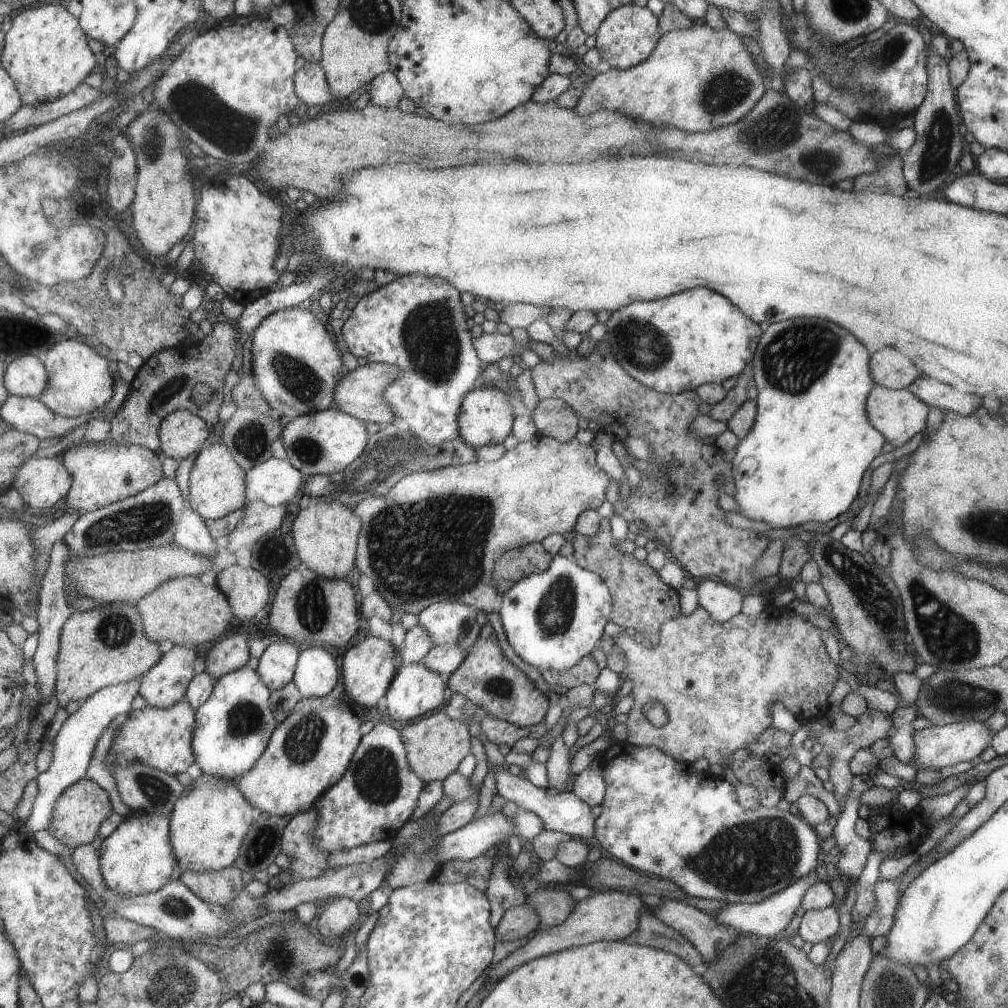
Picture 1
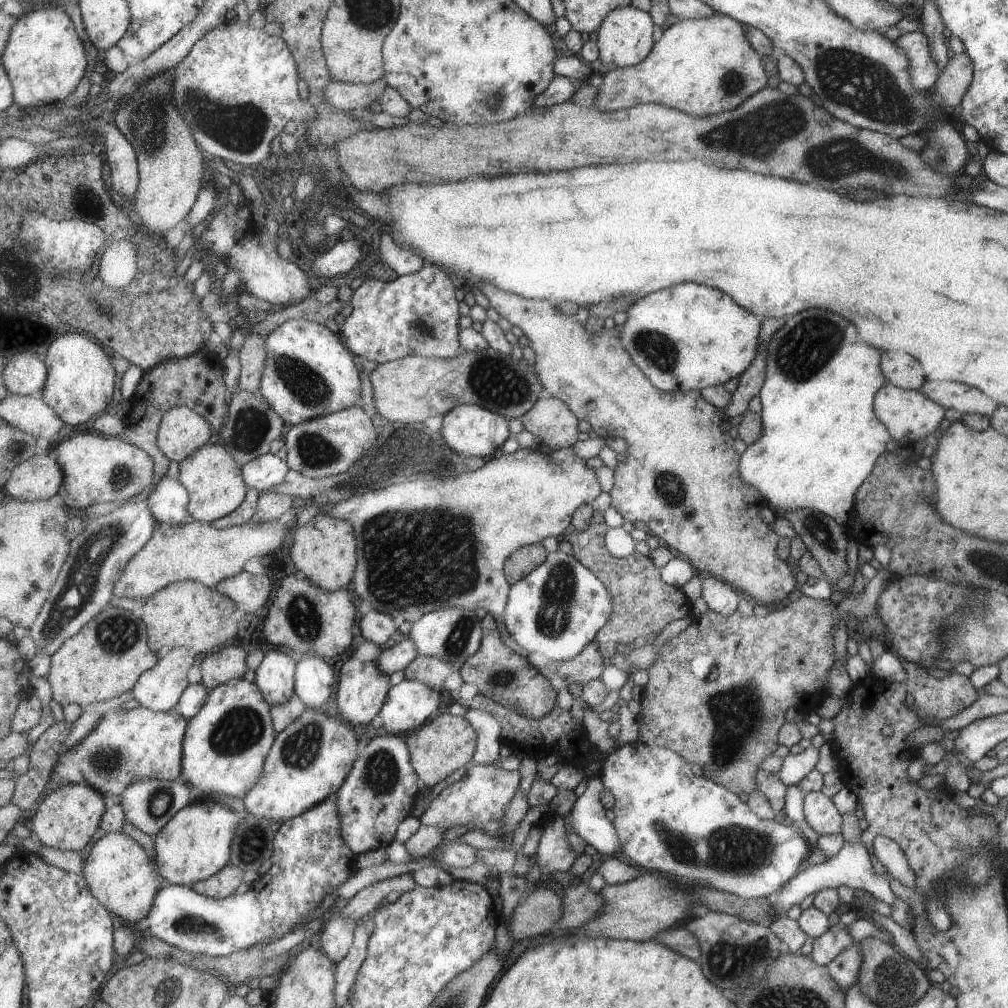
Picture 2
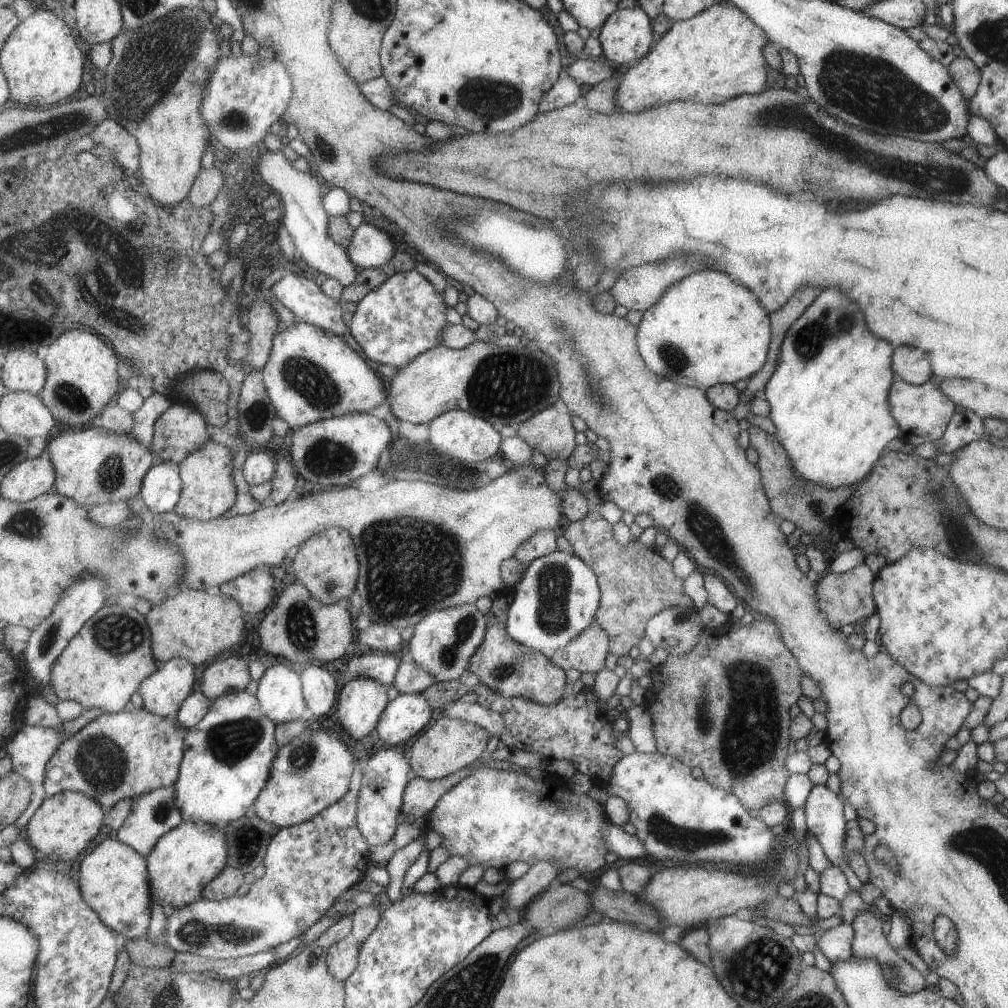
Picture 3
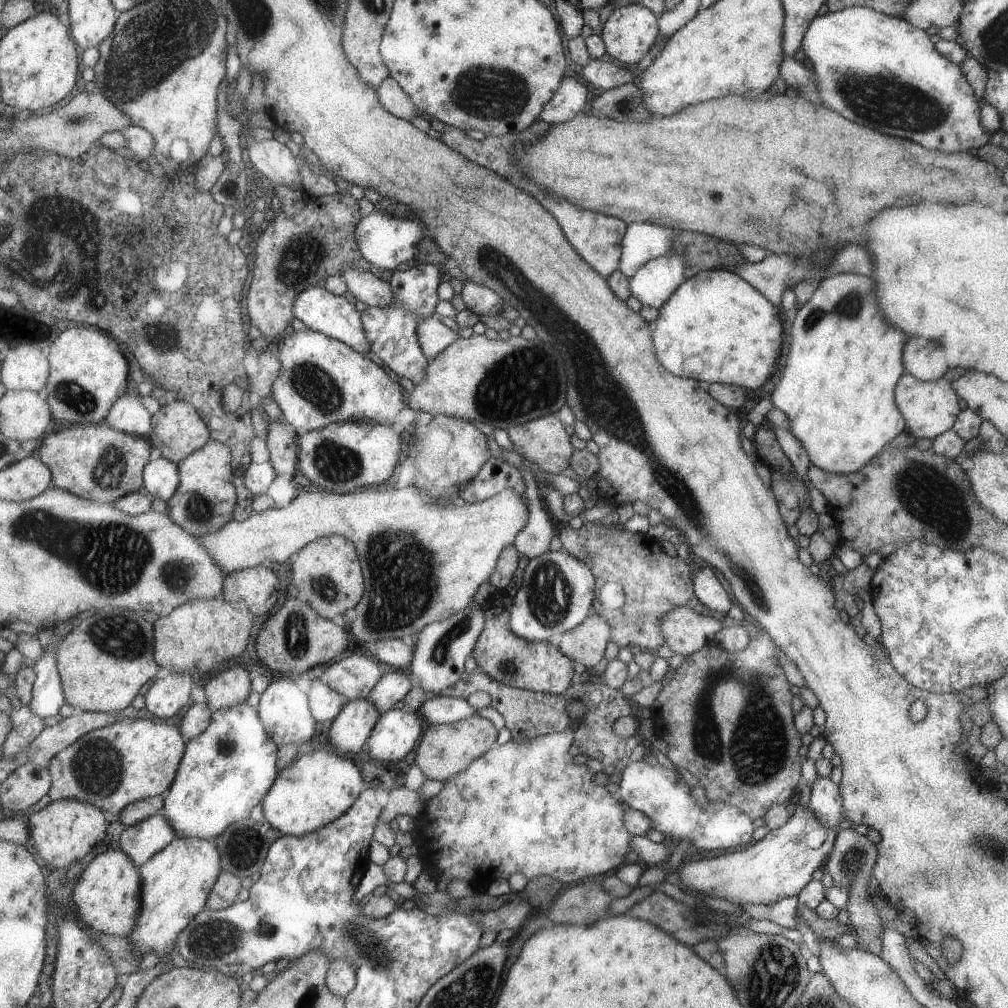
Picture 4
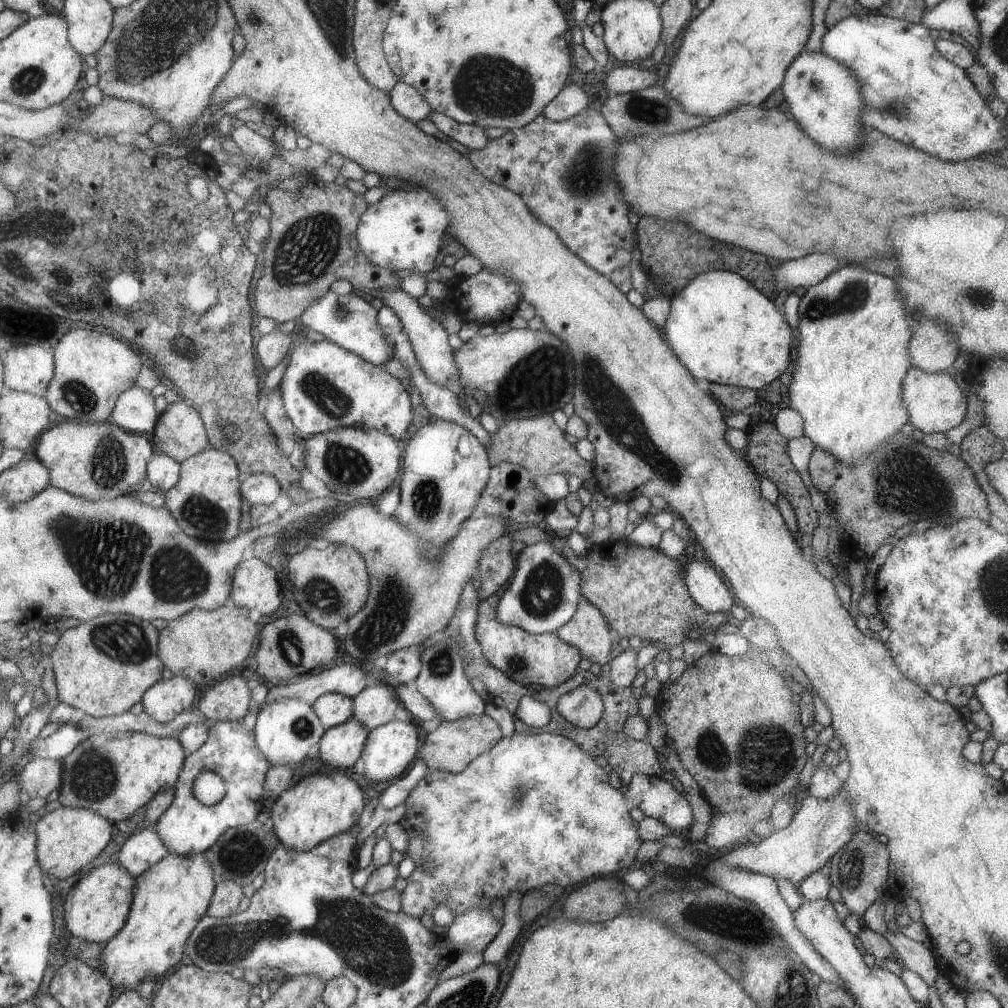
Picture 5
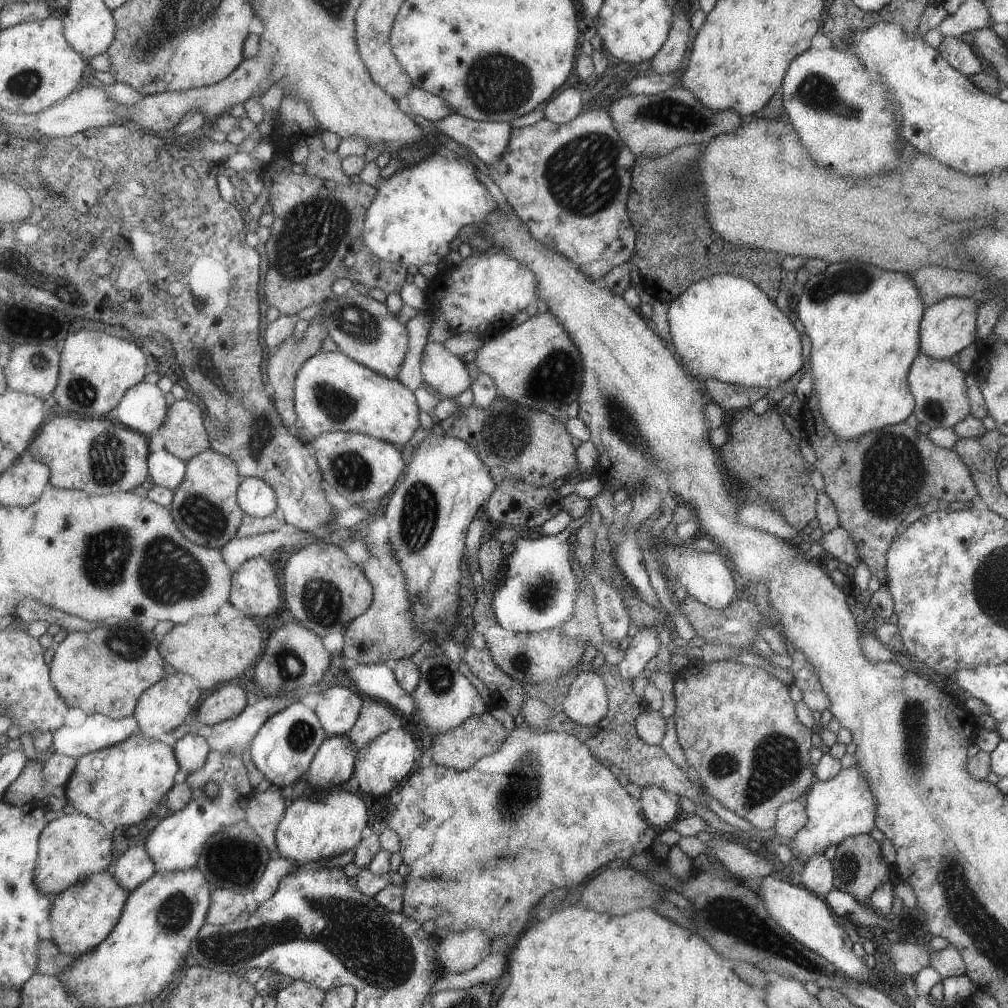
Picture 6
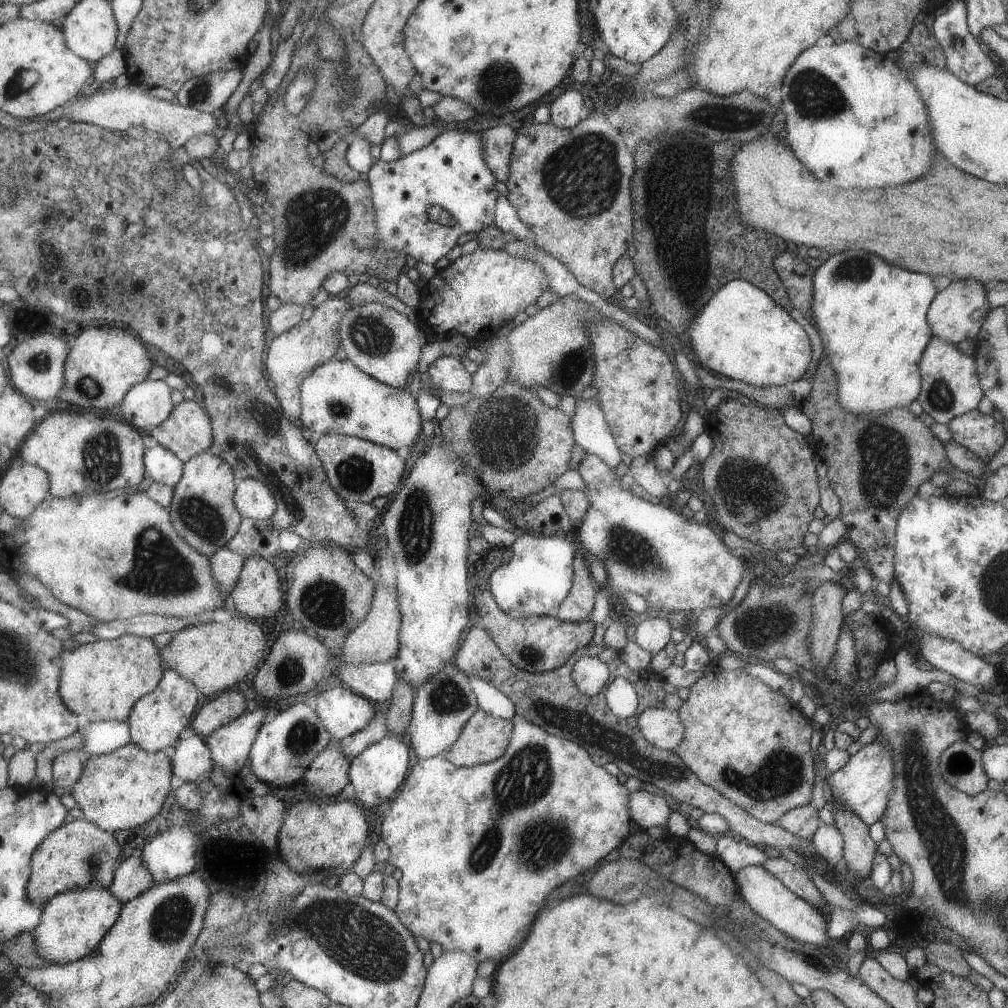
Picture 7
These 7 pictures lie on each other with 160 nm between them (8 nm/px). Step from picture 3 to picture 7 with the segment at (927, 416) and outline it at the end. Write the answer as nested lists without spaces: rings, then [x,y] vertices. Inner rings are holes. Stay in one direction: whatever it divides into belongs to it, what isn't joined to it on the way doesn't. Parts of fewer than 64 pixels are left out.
[[[935,335],[924,348],[919,362],[920,394],[916,398],[922,411],[933,418],[934,422],[948,423],[949,420],[967,411],[977,409],[984,396],[979,377],[975,372],[975,362],[971,355],[961,354],[953,343],[945,342]]]

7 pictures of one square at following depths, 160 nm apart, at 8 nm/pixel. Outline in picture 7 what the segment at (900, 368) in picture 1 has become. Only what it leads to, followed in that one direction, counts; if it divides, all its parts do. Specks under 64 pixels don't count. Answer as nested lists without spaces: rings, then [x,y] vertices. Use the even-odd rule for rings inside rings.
[[[976,280],[952,281],[941,291],[928,307],[927,321],[932,334],[948,343],[973,338],[980,332],[985,315],[991,310],[984,284]]]

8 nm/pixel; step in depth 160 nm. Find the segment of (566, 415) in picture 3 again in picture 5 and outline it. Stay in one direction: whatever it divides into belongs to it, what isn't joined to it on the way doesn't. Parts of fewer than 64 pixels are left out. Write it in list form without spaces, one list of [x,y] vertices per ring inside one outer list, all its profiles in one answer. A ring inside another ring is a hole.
[[[545,415],[525,420],[509,420],[500,426],[499,432],[492,434],[493,446],[489,449],[492,465],[503,462],[515,462],[531,474],[563,473],[571,470],[575,464],[583,466],[587,460],[581,456],[576,445],[571,444],[565,436],[565,430],[557,426],[553,416]]]

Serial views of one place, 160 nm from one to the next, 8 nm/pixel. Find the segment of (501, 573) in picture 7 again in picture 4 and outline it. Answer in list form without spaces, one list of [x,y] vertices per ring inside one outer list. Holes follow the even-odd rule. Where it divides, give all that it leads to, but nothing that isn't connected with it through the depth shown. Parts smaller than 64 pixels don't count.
[[[562,548],[558,552],[547,551],[537,558],[528,562],[523,575],[523,586],[518,591],[514,605],[512,606],[511,628],[517,636],[529,640],[529,642],[556,641],[565,632],[577,628],[589,618],[593,611],[593,604],[596,600],[597,580],[593,570],[578,560],[571,552]]]

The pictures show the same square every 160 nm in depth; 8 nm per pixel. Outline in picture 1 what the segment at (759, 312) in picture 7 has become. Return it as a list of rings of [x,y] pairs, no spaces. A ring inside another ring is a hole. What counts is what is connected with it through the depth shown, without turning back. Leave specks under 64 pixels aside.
[[[697,287],[693,289],[687,289],[676,294],[651,301],[636,301],[619,308],[617,311],[613,311],[607,322],[604,323],[606,328],[605,339],[607,344],[611,346],[613,355],[617,358],[617,362],[621,364],[621,368],[624,372],[627,372],[629,376],[633,376],[633,380],[641,380],[646,388],[651,388],[657,393],[665,394],[679,394],[685,391],[695,391],[701,384],[704,383],[721,383],[723,380],[728,380],[730,377],[738,377],[741,370],[744,369],[747,364],[752,363],[752,357],[755,355],[756,348],[759,346],[761,337],[761,328],[744,316],[739,309],[736,308],[727,298],[719,296],[719,293],[711,292],[707,288]]]

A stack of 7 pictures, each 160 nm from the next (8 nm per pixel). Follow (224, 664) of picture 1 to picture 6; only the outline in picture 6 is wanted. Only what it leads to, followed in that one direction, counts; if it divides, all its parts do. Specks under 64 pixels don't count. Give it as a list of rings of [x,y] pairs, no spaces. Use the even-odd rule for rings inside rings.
[[[230,682],[202,701],[196,720],[213,726],[239,716],[248,706],[247,692],[237,682]]]

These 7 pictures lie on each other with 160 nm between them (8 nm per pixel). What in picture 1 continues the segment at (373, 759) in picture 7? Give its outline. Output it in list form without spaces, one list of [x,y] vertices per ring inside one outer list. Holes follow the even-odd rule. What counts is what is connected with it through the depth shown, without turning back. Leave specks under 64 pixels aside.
[[[423,662],[414,664],[403,663],[398,669],[396,679],[393,680],[391,687],[386,695],[385,710],[387,713],[383,716],[400,725],[409,724],[411,721],[417,721],[425,716],[425,712],[437,710],[445,702],[445,690],[448,683],[441,678],[441,672],[435,672]]]

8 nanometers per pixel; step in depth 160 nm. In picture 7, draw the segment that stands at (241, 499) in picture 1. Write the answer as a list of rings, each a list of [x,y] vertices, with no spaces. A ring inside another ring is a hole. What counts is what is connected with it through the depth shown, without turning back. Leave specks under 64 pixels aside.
[[[209,451],[184,462],[184,473],[174,487],[174,499],[169,507],[177,532],[197,549],[197,552],[211,556],[219,548],[229,546],[240,531],[245,516],[236,503],[238,486],[239,481],[232,465]]]

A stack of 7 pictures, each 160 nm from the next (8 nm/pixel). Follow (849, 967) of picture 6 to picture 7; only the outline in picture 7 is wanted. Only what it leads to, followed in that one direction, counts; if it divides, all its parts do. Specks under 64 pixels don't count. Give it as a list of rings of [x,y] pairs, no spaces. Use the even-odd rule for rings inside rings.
[[[745,865],[736,872],[734,880],[740,896],[751,907],[751,910],[779,932],[817,946],[817,948],[828,947],[829,940],[825,936],[827,918],[808,902],[787,890],[778,878],[763,868],[763,865]]]

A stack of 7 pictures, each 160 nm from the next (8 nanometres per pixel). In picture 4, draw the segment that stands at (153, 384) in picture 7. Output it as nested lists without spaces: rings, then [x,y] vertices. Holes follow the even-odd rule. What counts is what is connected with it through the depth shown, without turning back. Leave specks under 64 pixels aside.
[[[132,390],[112,406],[104,424],[132,435],[147,437],[153,428],[152,418],[140,395]]]

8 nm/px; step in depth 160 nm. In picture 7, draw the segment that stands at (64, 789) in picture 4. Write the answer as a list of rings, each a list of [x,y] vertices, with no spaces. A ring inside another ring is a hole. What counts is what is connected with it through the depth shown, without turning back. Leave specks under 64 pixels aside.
[[[129,743],[115,752],[104,755],[90,755],[81,778],[71,789],[77,806],[85,819],[98,824],[107,832],[143,826],[155,818],[169,792],[174,766],[172,757],[165,752],[150,753],[137,743]]]

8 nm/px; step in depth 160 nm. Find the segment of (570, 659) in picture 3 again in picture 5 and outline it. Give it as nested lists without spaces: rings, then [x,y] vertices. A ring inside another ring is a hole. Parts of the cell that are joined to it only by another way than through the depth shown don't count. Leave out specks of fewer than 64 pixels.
[[[583,597],[576,616],[556,634],[567,644],[575,646],[582,658],[603,666],[612,662],[611,629],[603,612]]]

